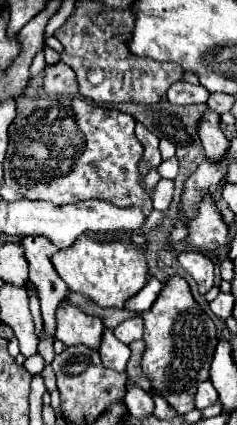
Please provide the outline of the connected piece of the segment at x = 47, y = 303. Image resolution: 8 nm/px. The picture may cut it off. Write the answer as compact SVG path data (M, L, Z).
M28 236L20 238L18 242L24 248L24 256L30 268L30 282L38 288L40 292L40 310L42 310L43 326L54 334L54 312L60 300L66 298L66 284L64 280L56 274L50 256L58 250L48 242L44 236Z

